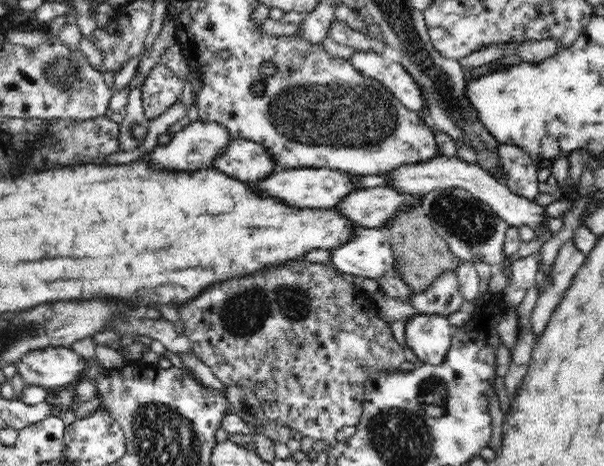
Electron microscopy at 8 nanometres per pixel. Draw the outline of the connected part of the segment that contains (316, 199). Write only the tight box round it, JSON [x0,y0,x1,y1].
[250,167,358,207]

